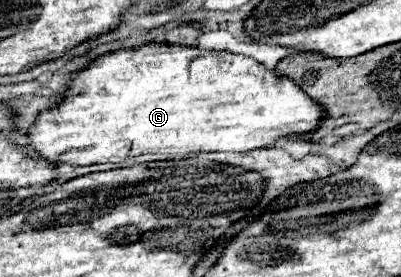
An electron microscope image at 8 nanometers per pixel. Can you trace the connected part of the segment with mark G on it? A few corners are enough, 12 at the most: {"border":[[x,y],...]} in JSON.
{"border":[[180,43],[72,73],[40,159],[250,151],[322,107],[256,59]]}

